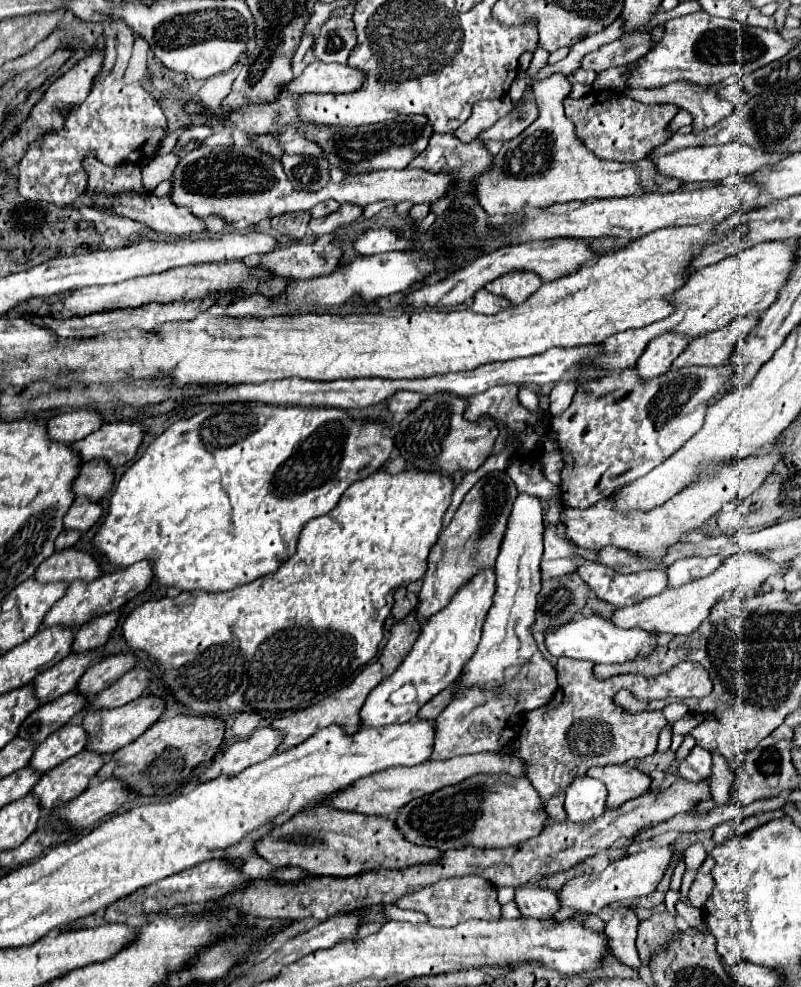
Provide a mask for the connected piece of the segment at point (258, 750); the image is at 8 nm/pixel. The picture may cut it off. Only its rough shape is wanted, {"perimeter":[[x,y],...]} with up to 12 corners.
{"perimeter":[[273,727],[233,743],[201,781],[233,775],[271,757],[283,741]]}

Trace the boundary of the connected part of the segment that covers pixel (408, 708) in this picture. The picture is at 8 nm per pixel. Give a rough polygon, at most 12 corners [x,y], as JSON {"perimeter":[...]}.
{"perimeter":[[481,569],[421,627],[361,707],[405,723],[475,655],[495,595]]}

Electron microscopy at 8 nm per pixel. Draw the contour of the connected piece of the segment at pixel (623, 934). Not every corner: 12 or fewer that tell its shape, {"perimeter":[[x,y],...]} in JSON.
{"perimeter":[[617,905],[605,933],[617,943],[617,959],[639,969],[635,949],[639,917]]}

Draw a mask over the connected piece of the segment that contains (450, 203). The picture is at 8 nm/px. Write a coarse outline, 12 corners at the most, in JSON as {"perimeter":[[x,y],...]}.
{"perimeter":[[433,133],[407,167],[455,183],[431,203],[431,235],[453,269],[493,233],[475,179],[493,157],[481,139]]}

